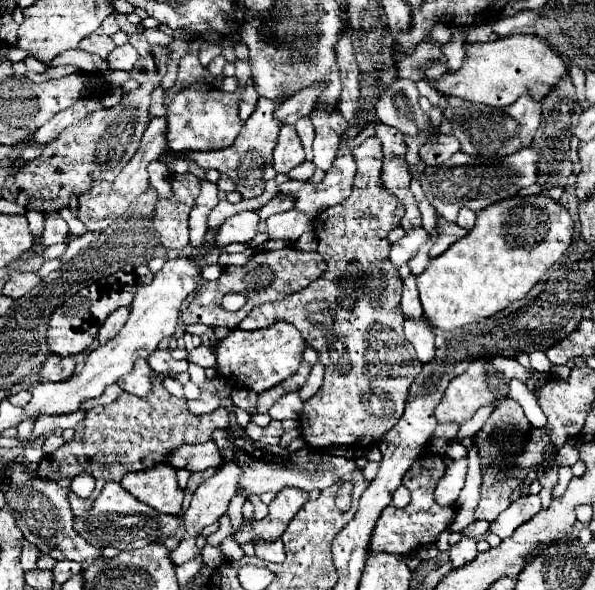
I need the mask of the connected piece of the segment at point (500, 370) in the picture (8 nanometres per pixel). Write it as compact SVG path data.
M495 355L495 357L489 357L489 359L475 359L473 363L469 363L467 371L459 377L455 377L441 403L437 405L435 409L435 417L439 423L465 423L469 421L479 407L483 405L491 405L491 403L497 403L501 401L499 397L505 395L507 397L507 387L509 387L509 381L517 377L519 381L527 381L529 379L529 371L525 367L521 367L515 359L509 359L509 357L501 357L501 355Z

